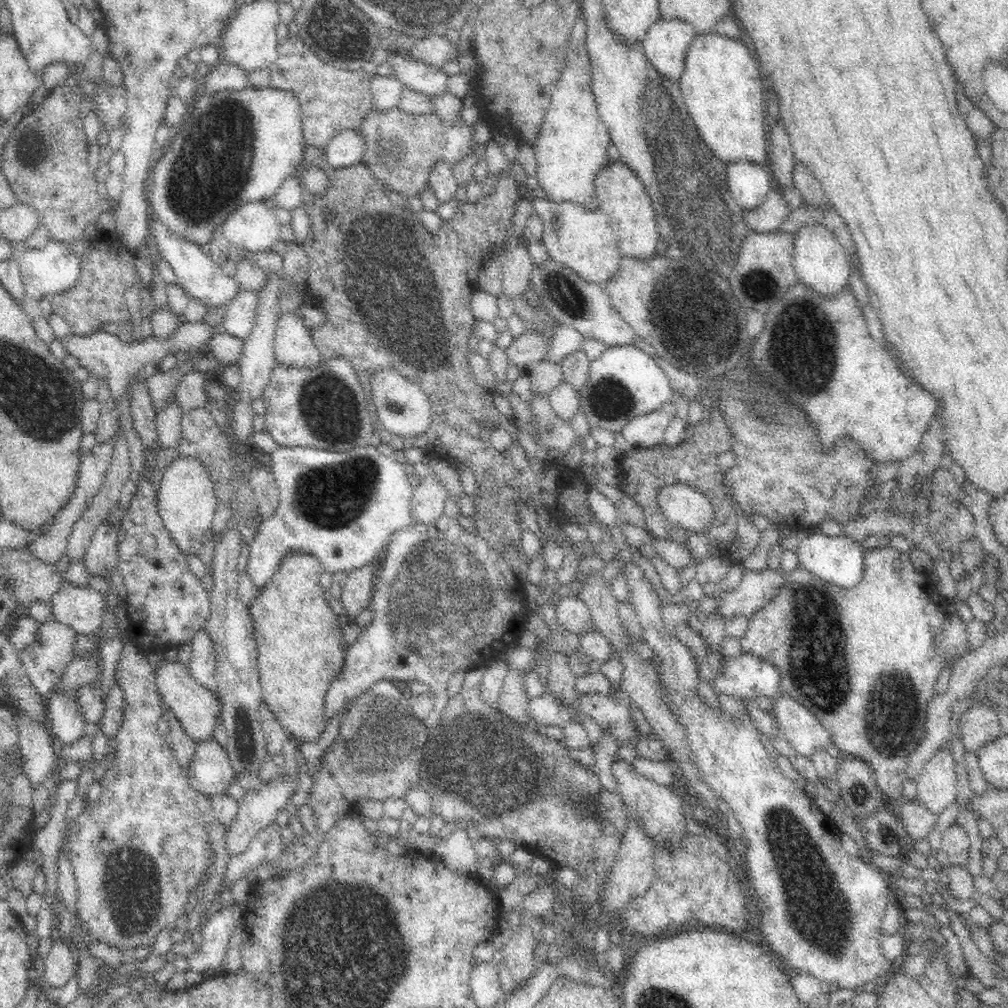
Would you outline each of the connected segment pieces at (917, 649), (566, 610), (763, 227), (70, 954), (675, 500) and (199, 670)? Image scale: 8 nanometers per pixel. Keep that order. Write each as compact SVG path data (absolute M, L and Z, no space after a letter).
M890 547L886 549L874 549L866 552L866 560L864 560L864 578L858 586L844 590L831 584L824 584L819 578L810 574L802 566L794 566L794 572L788 576L786 586L780 590L780 594L770 602L758 610L758 612L749 616L749 624L746 635L741 639L742 652L753 654L754 656L763 658L764 660L774 663L780 671L781 692L788 693L798 702L802 703L816 718L825 726L829 732L832 745L837 748L841 757L852 756L863 760L869 767L874 779L875 785L879 788L882 799L891 802L900 803L905 797L902 792L906 778L906 764L908 764L908 756L916 752L916 748L920 746L922 736L926 734L926 716L928 716L928 704L933 697L933 690L940 676L940 672L945 668L944 661L935 651L933 638L940 631L942 624L947 615L951 601L946 599L931 582L930 576L922 575L914 569L908 554L900 553L898 550Z
M566 595L556 602L555 615L560 628L569 634L584 632L591 621L588 608L574 595Z
M775 188L768 193L766 202L750 212L743 212L748 227L758 234L778 231L782 222L791 214L790 205L784 200L782 189Z
M54 939L49 956L44 960L47 986L56 990L64 988L77 971L77 955L72 945L64 939Z
M677 483L663 489L658 505L668 522L689 534L706 534L714 528L712 507L706 492L688 483Z
M206 629L200 630L191 638L191 642L191 662L188 666L190 674L200 686L212 694L217 694L216 668L218 661L216 661L216 645L212 641L212 635Z

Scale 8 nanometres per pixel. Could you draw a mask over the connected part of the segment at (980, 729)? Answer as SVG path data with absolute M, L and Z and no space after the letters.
M974 702L967 708L964 715L956 720L959 724L959 740L964 745L963 749L976 757L980 748L992 744L994 740L1005 735L996 707L987 707L986 704Z

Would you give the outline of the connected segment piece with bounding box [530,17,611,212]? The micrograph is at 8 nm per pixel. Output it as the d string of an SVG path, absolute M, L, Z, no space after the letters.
M582 17L570 34L566 61L568 64L562 80L554 88L550 108L530 143L535 155L535 176L546 199L558 204L569 202L586 212L594 212L601 208L594 182L598 172L611 163L608 159L611 138L597 113L592 92L592 63L586 48L586 22Z

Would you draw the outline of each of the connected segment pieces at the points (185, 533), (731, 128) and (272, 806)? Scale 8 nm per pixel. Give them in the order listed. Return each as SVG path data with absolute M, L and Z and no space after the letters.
M173 455L164 464L157 513L183 554L197 554L204 533L211 529L216 514L216 488L208 466L192 456Z
M711 32L696 36L690 50L688 50L686 68L678 84L688 114L695 124L699 137L715 158L727 165L732 164L732 162L744 162L745 160L750 164L764 167L769 162L769 120L764 117L760 65L759 62L754 62L754 57L740 40L722 38Z
M280 776L277 781L270 783L269 785L260 784L261 787L255 793L250 793L246 790L245 796L239 803L239 812L236 820L230 824L226 830L226 842L224 842L224 850L226 850L227 861L232 861L237 857L242 857L250 848L250 844L254 841L254 838L262 831L266 826L275 822L277 815L280 811L284 810L292 795L292 792L296 790L298 776L296 782L282 783Z

